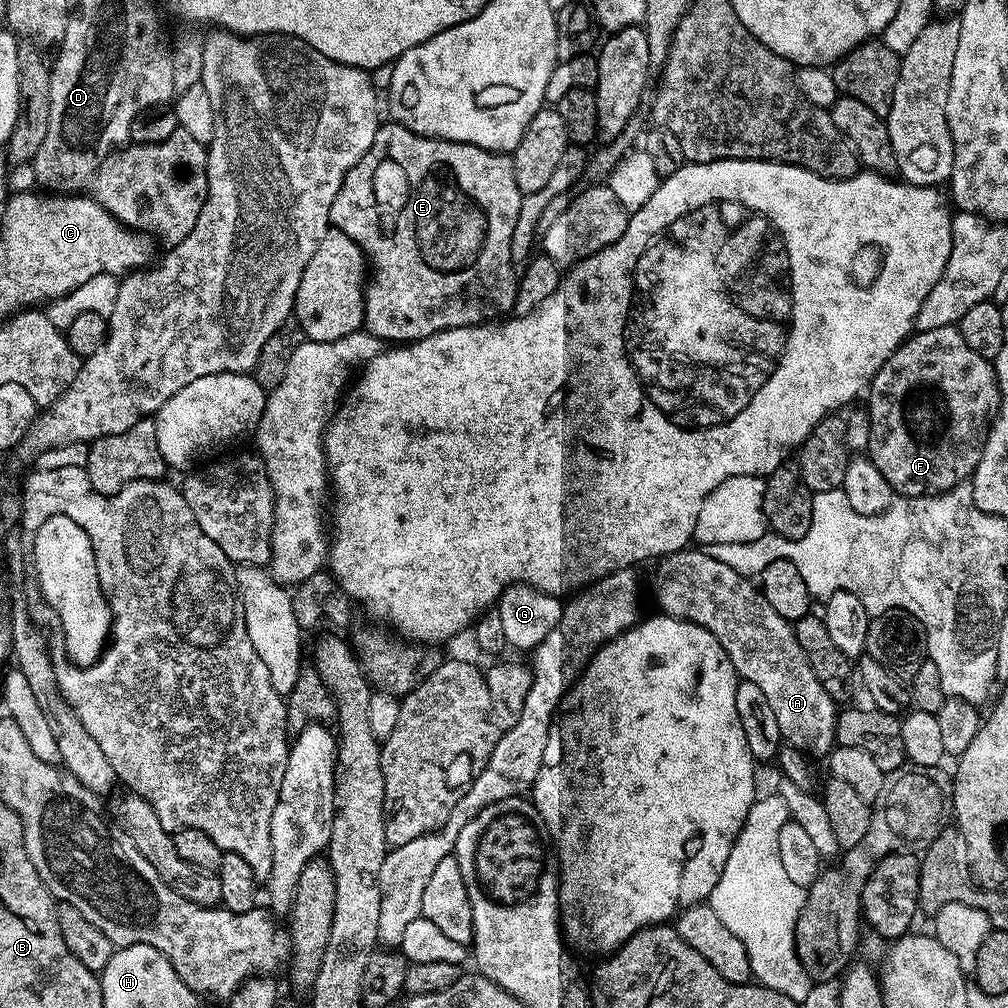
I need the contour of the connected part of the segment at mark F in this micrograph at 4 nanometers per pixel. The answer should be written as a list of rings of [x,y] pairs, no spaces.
[[[938,326],[938,330],[926,330],[925,332],[913,331],[908,339],[896,349],[896,353],[876,371],[876,377],[872,379],[871,385],[867,389],[867,396],[866,407],[870,418],[870,442],[866,449],[867,455],[872,464],[878,466],[878,470],[886,478],[886,482],[890,482],[893,490],[904,498],[938,496],[942,492],[950,492],[953,488],[961,487],[976,471],[988,441],[988,431],[991,430],[992,422],[996,418],[996,411],[1000,408],[1000,384],[996,380],[993,361],[982,358],[982,354],[970,350],[966,338],[962,338],[959,327],[956,326]]]

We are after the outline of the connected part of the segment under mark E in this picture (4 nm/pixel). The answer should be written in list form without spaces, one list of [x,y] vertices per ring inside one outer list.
[[[395,122],[381,123],[379,130],[374,134],[374,142],[370,142],[370,150],[366,150],[360,161],[344,175],[344,181],[330,206],[328,215],[329,225],[342,230],[342,234],[350,237],[364,251],[370,265],[370,275],[367,277],[364,290],[363,331],[378,337],[381,342],[411,342],[426,338],[430,334],[445,332],[447,328],[487,324],[511,313],[516,307],[518,272],[510,254],[510,238],[514,234],[514,222],[518,222],[521,195],[518,182],[514,182],[511,155],[491,152],[473,144],[438,140],[434,136],[420,136],[417,132],[411,132],[409,128]]]

